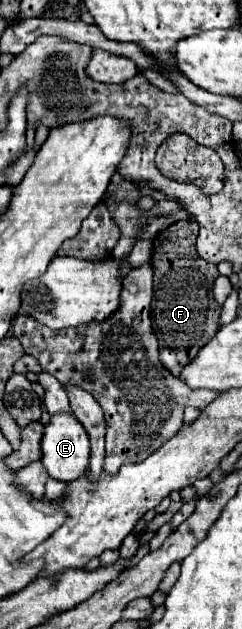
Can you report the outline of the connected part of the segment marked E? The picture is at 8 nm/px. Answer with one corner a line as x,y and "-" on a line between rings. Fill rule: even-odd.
58,413
52,415
50,423
44,427
44,439
42,439
42,463
48,471
48,475
56,481
70,483
72,479
80,479
84,471
88,471
88,459
90,459
90,441
84,431
84,427
74,419
70,413

